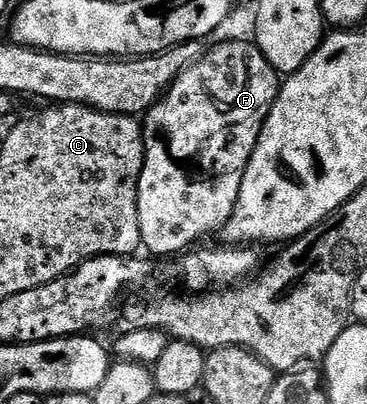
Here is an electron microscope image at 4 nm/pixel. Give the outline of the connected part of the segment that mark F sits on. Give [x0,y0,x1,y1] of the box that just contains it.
[138,40,282,256]

